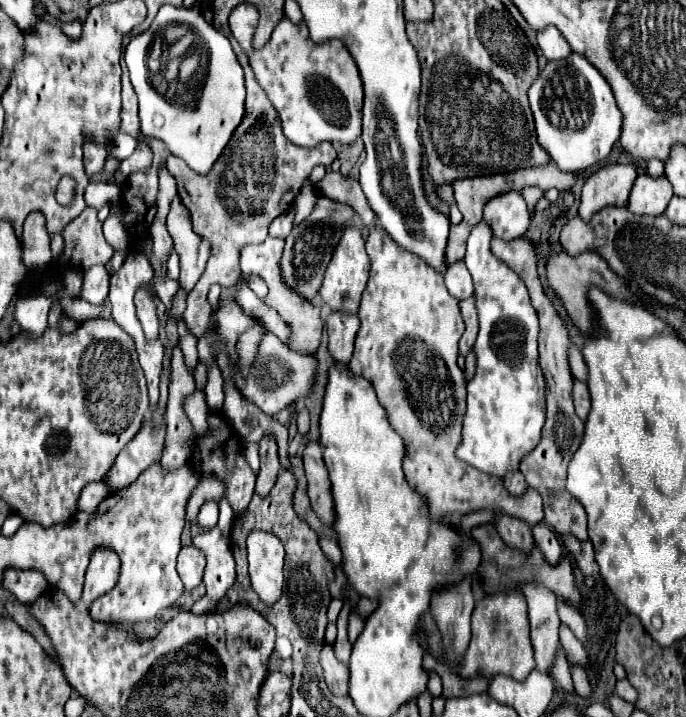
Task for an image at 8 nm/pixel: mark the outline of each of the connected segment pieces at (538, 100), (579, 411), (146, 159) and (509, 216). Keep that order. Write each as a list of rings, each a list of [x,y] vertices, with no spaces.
[[[570,53],[560,61],[550,61],[530,87],[528,97],[538,143],[562,171],[580,171],[606,159],[620,139],[622,113],[612,89],[598,69],[578,53]]]
[[[574,381],[574,407],[576,407],[576,415],[586,421],[588,413],[590,413],[590,393],[588,393],[588,385],[584,381]]]
[[[144,141],[142,145],[136,145],[134,153],[120,163],[120,171],[124,175],[130,175],[130,173],[136,173],[136,171],[150,169],[150,165],[152,165],[152,147]]]
[[[508,191],[494,197],[484,207],[484,221],[492,227],[494,237],[512,241],[522,237],[530,227],[530,211],[520,191]]]

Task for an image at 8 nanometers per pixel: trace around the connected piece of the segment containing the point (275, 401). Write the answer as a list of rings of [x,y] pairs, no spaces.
[[[268,333],[262,339],[260,357],[256,359],[248,379],[242,381],[240,371],[236,369],[234,381],[246,399],[256,403],[266,415],[276,415],[278,411],[296,403],[300,397],[306,397],[316,383],[316,375],[318,375],[318,359],[314,355],[298,353],[288,345],[284,345],[274,333]]]

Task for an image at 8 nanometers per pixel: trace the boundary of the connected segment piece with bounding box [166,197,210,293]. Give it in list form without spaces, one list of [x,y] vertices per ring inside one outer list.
[[[174,197],[170,203],[166,225],[172,237],[173,248],[180,255],[180,289],[190,293],[204,273],[210,247],[193,232],[188,209],[178,197]]]

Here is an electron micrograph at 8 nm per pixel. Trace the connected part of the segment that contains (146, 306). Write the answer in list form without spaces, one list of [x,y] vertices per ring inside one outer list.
[[[138,289],[134,303],[136,303],[138,319],[142,323],[146,339],[150,339],[150,341],[158,339],[158,315],[156,315],[156,305],[150,299],[150,293],[146,289]]]

